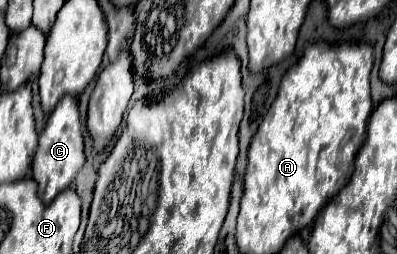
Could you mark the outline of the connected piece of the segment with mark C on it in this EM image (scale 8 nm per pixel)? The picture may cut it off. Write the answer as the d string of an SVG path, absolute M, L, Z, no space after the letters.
M67 95L59 101L55 111L49 115L45 129L39 135L39 145L37 145L37 151L35 151L35 157L33 157L31 175L37 183L39 199L45 205L49 205L63 189L67 189L71 185L71 181L75 179L75 175L77 175L77 171L81 169L83 163L85 163L85 153L83 153L79 109L77 109L77 101L71 95Z

